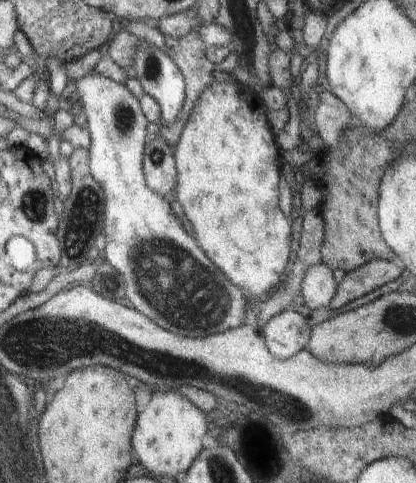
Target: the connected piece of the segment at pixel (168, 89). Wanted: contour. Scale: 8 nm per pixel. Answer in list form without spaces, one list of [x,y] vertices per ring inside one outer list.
[[[144,38],[136,45],[134,62],[133,67],[136,70],[136,79],[140,81],[144,93],[159,103],[162,123],[164,125],[172,125],[174,121],[178,121],[180,113],[182,113],[182,107],[184,107],[183,98],[185,91],[185,82],[180,69],[176,67],[176,64],[166,52],[153,42],[144,41]]]

